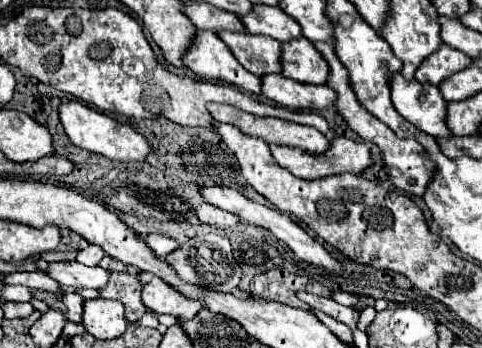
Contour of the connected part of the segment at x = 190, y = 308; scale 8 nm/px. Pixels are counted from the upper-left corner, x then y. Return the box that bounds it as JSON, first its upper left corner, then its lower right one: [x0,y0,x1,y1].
[143,276,203,320]

